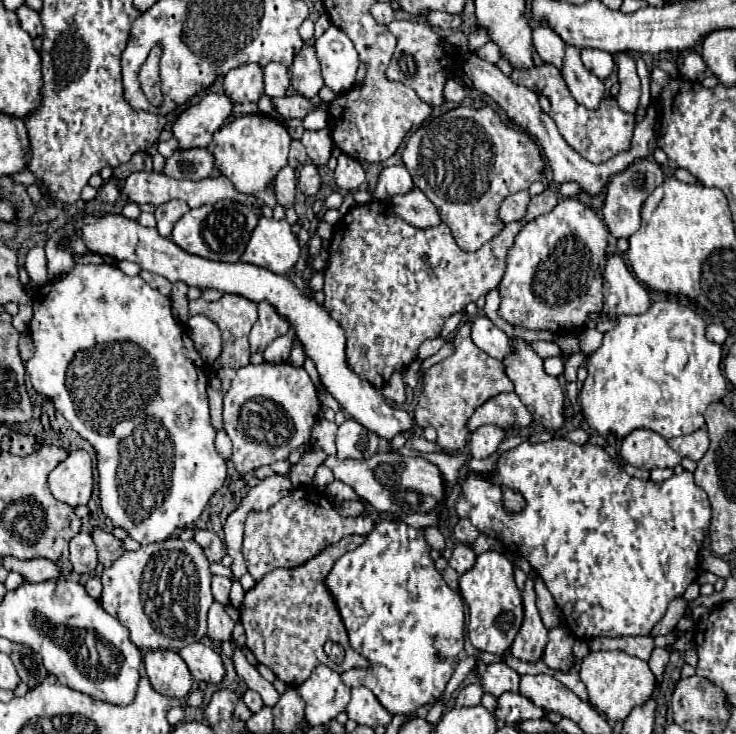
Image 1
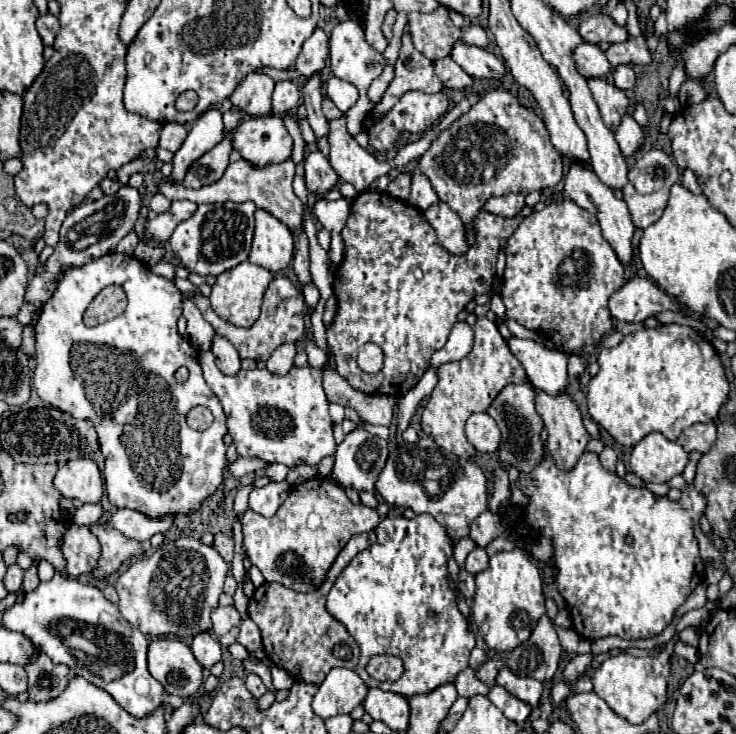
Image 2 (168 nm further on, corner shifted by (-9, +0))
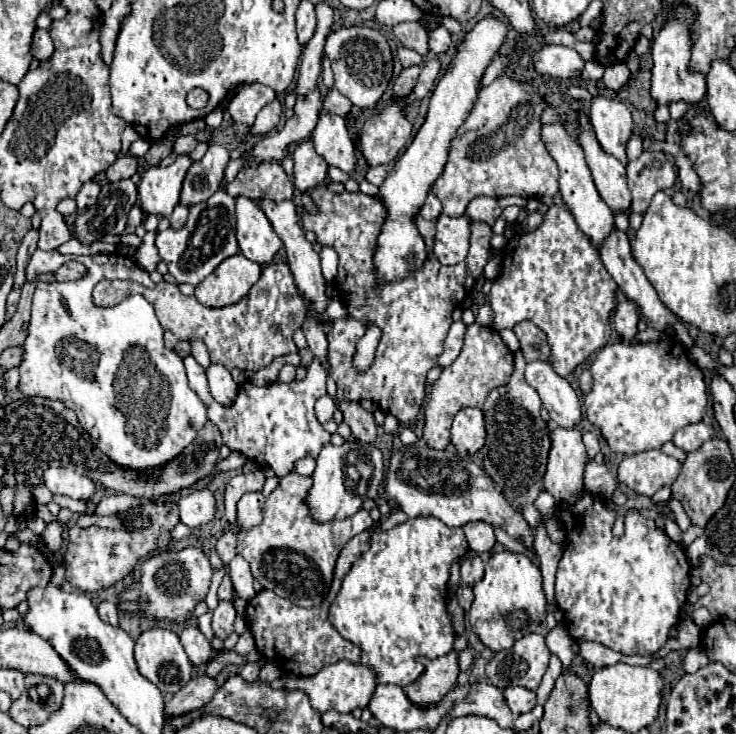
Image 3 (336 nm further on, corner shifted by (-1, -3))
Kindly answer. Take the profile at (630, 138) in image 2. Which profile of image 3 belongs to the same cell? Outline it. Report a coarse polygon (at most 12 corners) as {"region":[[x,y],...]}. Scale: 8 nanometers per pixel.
{"region":[[633,135],[627,145],[629,161],[635,161],[643,151],[643,141]]}

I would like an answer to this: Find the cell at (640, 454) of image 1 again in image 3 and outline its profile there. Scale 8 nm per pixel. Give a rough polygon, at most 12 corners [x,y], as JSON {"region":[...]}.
{"region":[[659,449],[629,455],[619,481],[651,497],[681,463]]}

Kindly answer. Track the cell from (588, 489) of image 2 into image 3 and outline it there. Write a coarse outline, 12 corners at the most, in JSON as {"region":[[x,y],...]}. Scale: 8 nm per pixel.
{"region":[[563,507],[571,637],[651,655],[681,621],[683,549],[635,509]]}

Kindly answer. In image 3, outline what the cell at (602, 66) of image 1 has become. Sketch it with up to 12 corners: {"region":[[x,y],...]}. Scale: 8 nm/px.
{"region":[[541,45],[533,65],[541,75],[573,79],[585,61],[563,45]]}

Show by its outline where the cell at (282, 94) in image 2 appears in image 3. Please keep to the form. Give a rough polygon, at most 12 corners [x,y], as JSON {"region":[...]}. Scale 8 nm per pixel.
{"region":[[277,99],[259,111],[251,135],[267,135],[279,125]]}

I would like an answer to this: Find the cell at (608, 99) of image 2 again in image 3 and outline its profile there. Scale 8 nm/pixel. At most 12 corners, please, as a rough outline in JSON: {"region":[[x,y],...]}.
{"region":[[595,95],[589,119],[601,149],[627,165],[627,105]]}

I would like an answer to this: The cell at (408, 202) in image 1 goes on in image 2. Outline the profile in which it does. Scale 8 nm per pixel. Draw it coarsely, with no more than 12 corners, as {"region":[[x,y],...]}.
{"region":[[445,202],[423,214],[445,250],[463,254],[461,220]]}

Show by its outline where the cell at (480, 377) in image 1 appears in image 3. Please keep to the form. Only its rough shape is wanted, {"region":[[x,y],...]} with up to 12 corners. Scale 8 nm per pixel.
{"region":[[469,325],[425,407],[423,439],[449,445],[463,407],[483,407],[513,373],[501,335]]}

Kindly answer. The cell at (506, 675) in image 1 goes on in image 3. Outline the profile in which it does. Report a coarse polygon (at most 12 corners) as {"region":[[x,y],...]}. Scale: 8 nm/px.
{"region":[[505,689],[505,701],[515,715],[529,713],[537,705],[529,689]]}

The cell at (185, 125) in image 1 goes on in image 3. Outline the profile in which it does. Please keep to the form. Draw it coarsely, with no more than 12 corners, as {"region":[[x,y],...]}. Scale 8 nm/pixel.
{"region":[[191,161],[151,167],[139,181],[141,209],[169,217]]}

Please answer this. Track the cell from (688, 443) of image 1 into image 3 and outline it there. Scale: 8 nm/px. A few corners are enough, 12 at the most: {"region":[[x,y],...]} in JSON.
{"region":[[707,423],[679,429],[673,443],[689,453],[697,451],[711,437]]}

